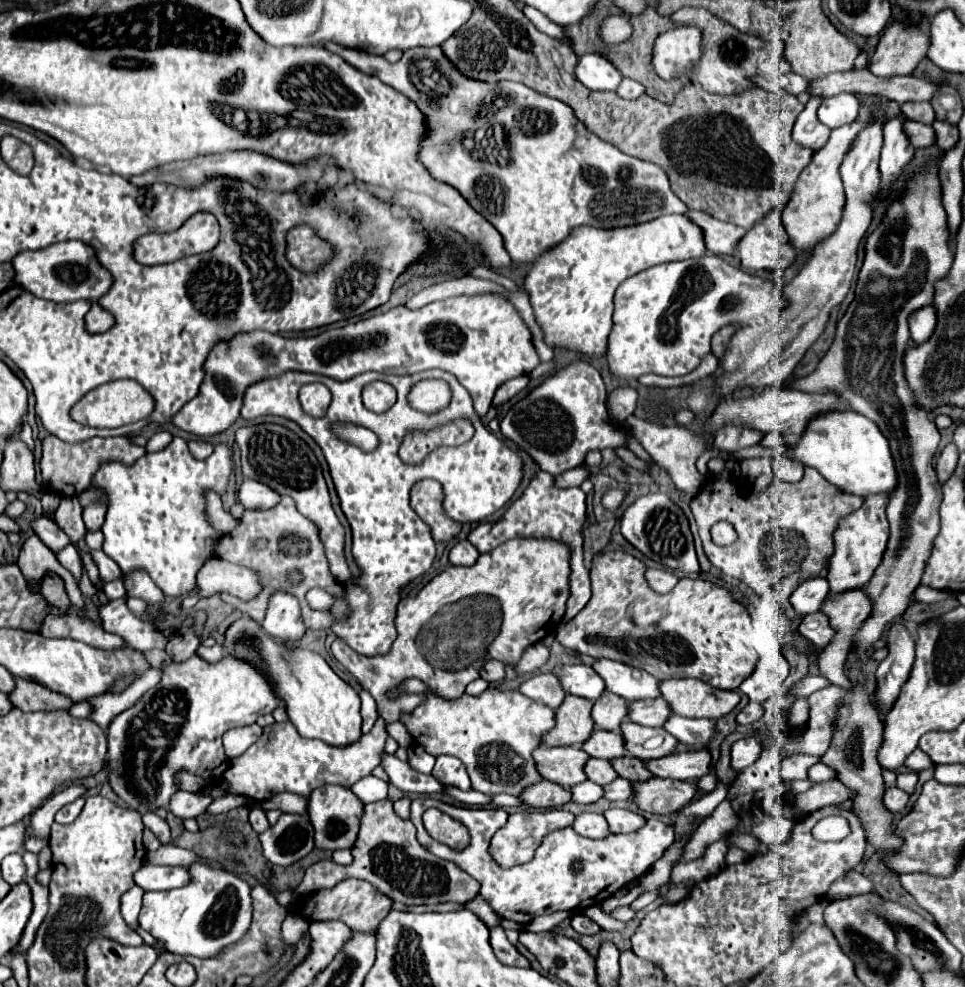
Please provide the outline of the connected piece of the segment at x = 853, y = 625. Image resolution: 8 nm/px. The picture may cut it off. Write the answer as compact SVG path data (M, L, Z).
M853 590L853 592L845 592L845 596L841 596L841 600L825 600L825 608L821 608L829 620L831 620L831 626L835 630L835 638L831 640L831 644L823 650L823 654L819 656L819 670L821 670L821 676L829 678L833 684L837 684L841 688L847 691L854 689L853 685L846 676L843 676L843 664L839 662L845 662L853 642L855 642L855 636L857 632L861 630L861 626L865 624L865 620L873 614L873 602L871 598L863 592L863 590Z

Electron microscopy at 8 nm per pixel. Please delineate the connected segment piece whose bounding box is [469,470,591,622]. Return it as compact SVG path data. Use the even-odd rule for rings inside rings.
M537 470L531 478L531 482L527 484L523 496L519 496L503 514L501 520L493 522L493 524L479 524L471 534L469 534L469 542L481 552L491 552L493 548L497 548L499 544L503 544L505 540L511 538L551 538L551 540L559 540L565 546L569 546L571 550L571 574L569 574L569 590L571 596L567 600L567 610L563 616L563 622L569 622L571 618L575 618L585 604L591 598L591 584L589 584L589 570L583 566L583 522L585 522L585 492L581 488L557 488L555 480L551 474Z

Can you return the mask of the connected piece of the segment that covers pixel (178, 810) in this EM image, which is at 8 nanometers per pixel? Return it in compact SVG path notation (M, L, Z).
M177 792L177 796L173 796L173 800L169 804L169 810L179 818L197 818L197 816L207 812L207 808L213 800L211 796L199 796L199 794L191 794L191 792Z

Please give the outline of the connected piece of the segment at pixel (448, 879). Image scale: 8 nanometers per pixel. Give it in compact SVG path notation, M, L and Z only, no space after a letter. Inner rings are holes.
M385 798L381 802L365 804L361 814L361 828L351 848L353 862L349 866L339 866L333 860L321 860L305 870L305 882L297 886L297 894L317 892L321 888L331 888L345 878L361 878L371 882L379 892L395 902L403 904L439 904L439 902L469 902L479 894L479 884L469 874L459 872L459 868L443 858L433 856L415 838L415 828L409 820L395 814L393 800Z

